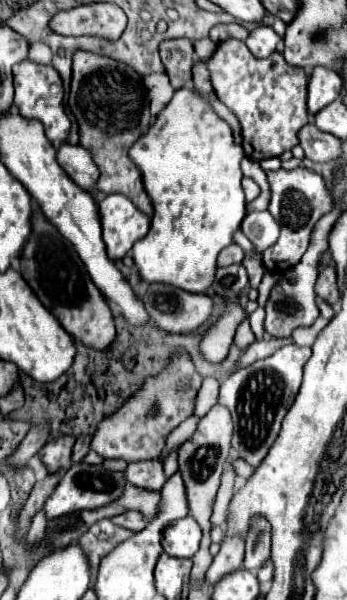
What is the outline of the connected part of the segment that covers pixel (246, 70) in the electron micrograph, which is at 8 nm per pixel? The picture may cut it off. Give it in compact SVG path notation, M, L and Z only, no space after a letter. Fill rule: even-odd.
M227 39L217 45L217 51L205 61L211 71L211 83L221 99L239 119L245 155L253 161L279 157L283 151L299 145L299 129L307 125L307 73L285 63L281 53L267 59L255 59L247 45L237 39Z

